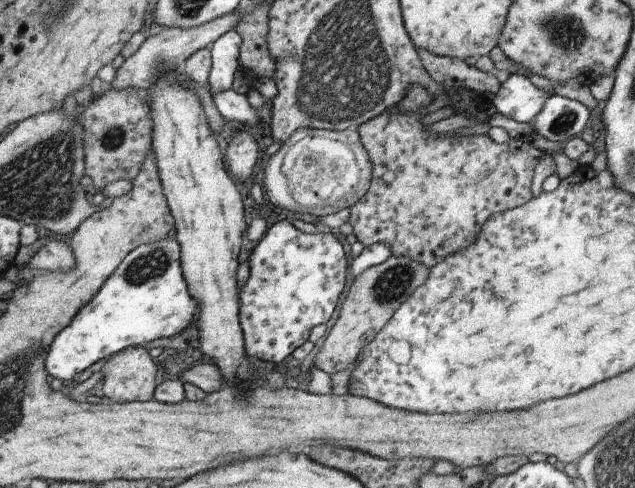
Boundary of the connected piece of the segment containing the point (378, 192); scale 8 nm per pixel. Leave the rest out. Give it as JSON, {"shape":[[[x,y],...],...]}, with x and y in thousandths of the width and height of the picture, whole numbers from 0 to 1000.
{"shape":[[[647,172],[633,205],[561,260],[586,352],[576,398],[551,424],[548,445],[556,482],[573,506],[611,502],[613,520],[654,533],[671,549],[691,539],[706,518],[737,504],[772,441],[830,416],[838,406],[833,383],[841,342],[857,316],[831,293],[830,279],[802,283],[784,295],[767,275],[679,273],[660,244],[676,232],[680,217],[680,199],[669,178]]]}

